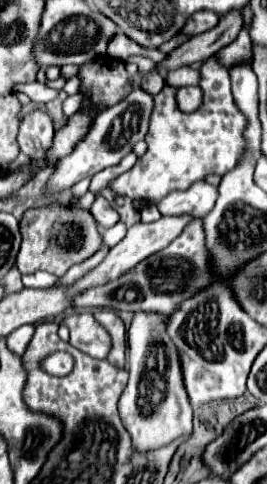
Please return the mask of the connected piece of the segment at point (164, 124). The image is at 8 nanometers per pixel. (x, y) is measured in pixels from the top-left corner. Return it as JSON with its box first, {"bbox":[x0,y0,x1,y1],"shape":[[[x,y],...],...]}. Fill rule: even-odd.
{"bbox":[108,59,246,201],"shape":[[[208,59],[200,73],[204,103],[198,111],[182,113],[176,107],[176,87],[164,87],[154,97],[156,107],[146,133],[148,149],[142,157],[138,157],[130,171],[110,181],[108,189],[112,189],[116,195],[126,195],[138,201],[160,201],[174,189],[188,189],[194,181],[204,179],[208,173],[224,175],[238,163],[244,151],[242,131],[246,127],[246,119],[234,105],[230,75],[220,63],[216,63],[216,59]]]}

